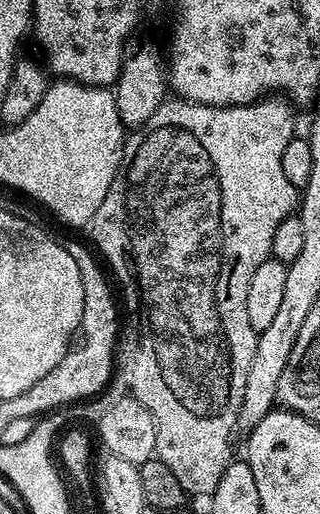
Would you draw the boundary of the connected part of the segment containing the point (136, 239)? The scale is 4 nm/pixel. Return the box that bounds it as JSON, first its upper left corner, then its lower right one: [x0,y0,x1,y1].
[88,100,300,496]

